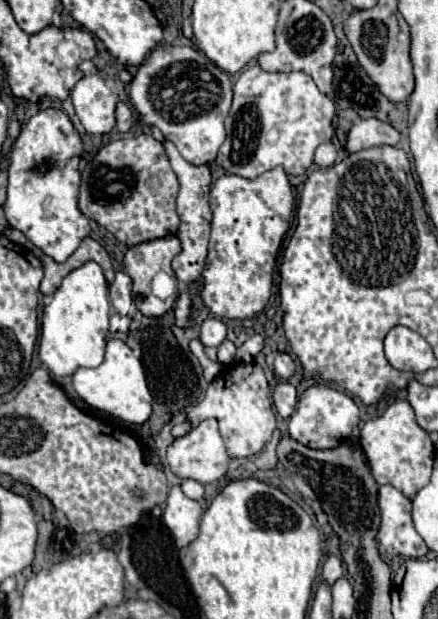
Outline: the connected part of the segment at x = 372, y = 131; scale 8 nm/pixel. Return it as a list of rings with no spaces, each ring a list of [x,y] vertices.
[[[358,119],[346,137],[346,151],[356,153],[362,149],[378,147],[378,145],[396,145],[400,141],[400,133],[378,119]]]

